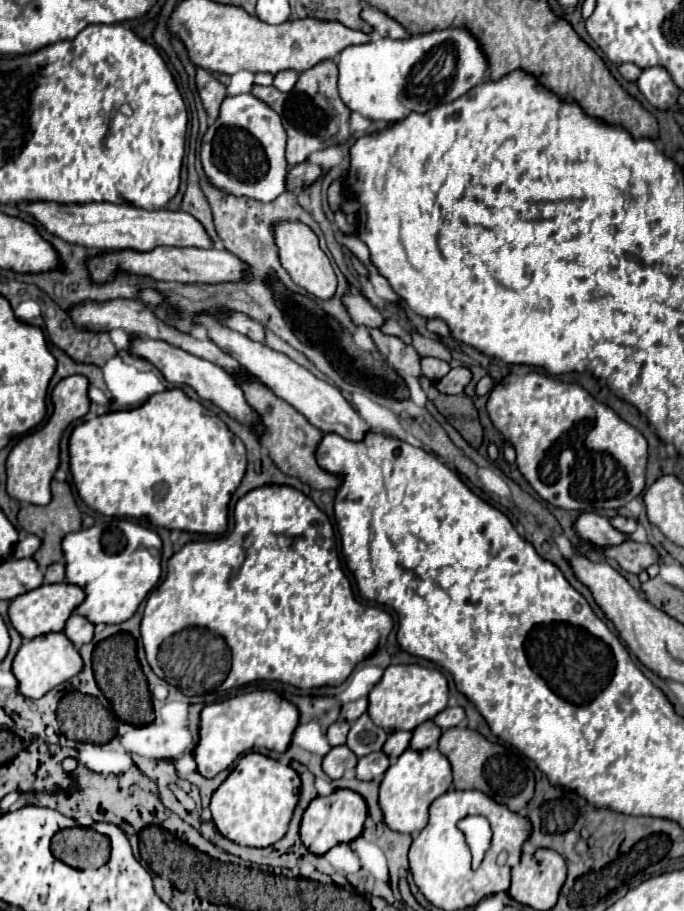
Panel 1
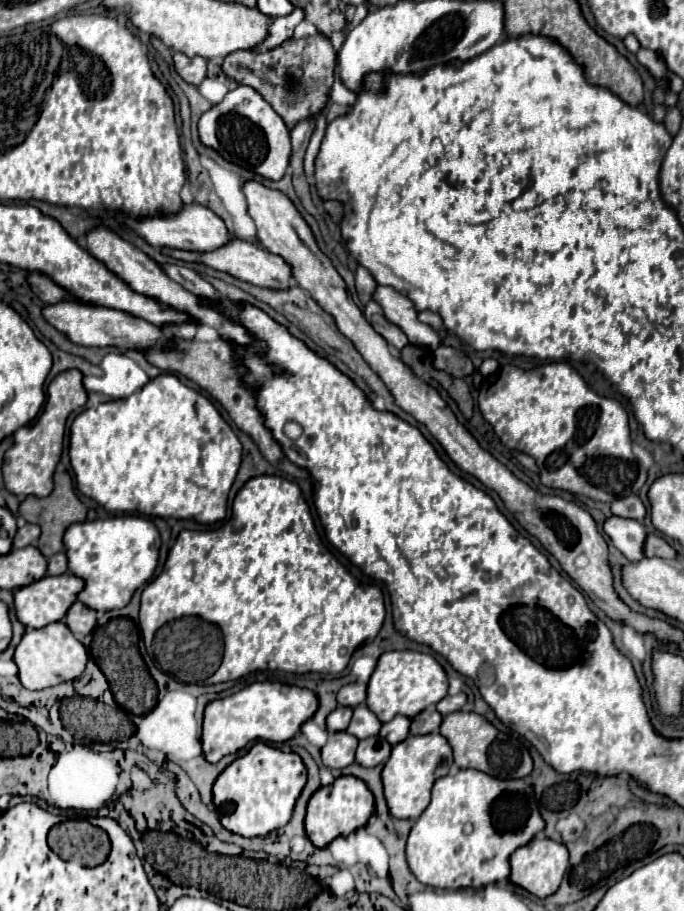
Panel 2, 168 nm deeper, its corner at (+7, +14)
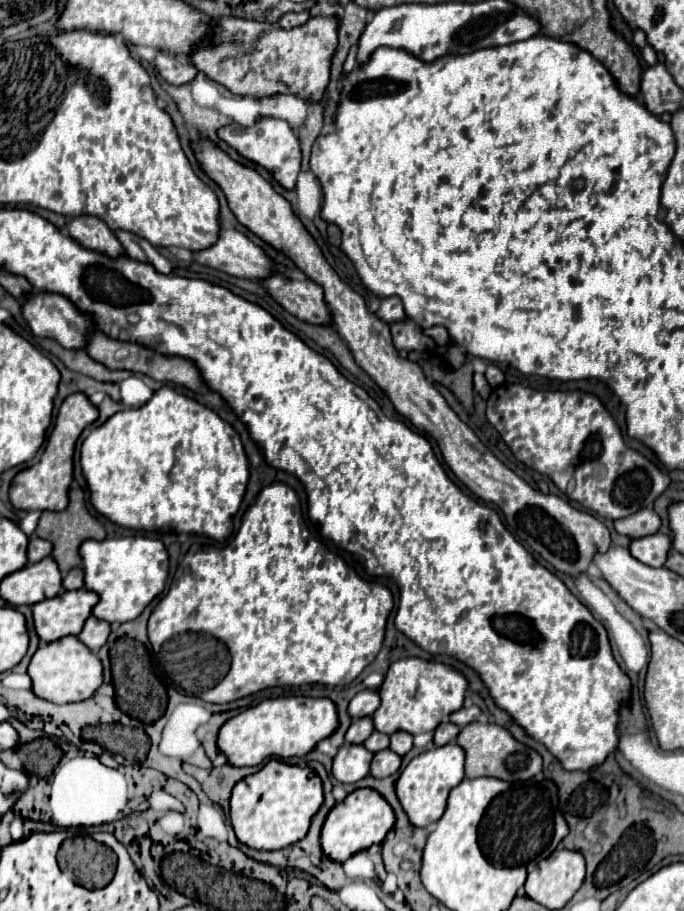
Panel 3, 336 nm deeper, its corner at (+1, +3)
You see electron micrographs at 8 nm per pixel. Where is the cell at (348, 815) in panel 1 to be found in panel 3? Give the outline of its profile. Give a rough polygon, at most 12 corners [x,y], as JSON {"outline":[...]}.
{"outline":[[372,788],[354,790],[330,810],[320,838],[344,862],[382,844],[392,806]]}

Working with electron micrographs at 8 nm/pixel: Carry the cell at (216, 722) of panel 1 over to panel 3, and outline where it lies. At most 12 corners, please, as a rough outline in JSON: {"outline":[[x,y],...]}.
{"outline":[[270,698],[230,718],[234,766],[306,756],[338,728],[330,698]]}

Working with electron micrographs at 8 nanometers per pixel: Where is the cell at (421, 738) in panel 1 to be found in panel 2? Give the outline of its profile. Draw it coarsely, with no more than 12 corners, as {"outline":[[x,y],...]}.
{"outline":[[434,707],[412,719],[410,735],[434,733],[442,723]]}

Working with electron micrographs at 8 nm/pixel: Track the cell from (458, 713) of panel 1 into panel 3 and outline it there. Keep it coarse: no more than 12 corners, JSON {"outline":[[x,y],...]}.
{"outline":[[478,706],[462,708],[450,716],[450,722],[464,728],[478,720]]}

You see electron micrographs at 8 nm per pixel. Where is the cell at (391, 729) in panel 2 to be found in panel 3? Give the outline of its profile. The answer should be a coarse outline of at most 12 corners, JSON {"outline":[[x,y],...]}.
{"outline":[[408,732],[390,736],[390,750],[404,756],[412,748]]}

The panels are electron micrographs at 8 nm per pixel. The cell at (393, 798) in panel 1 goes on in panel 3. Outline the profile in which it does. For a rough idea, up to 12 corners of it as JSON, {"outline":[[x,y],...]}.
{"outline":[[450,742],[418,754],[396,782],[414,826],[440,820],[464,780],[464,750]]}

